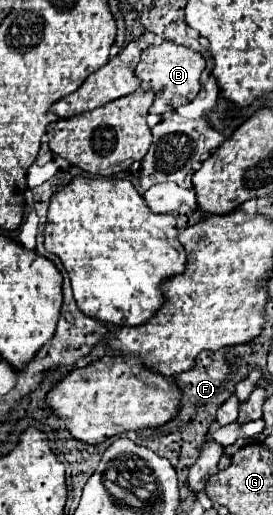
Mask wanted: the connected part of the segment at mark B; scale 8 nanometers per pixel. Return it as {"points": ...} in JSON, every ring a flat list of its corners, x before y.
{"points":[[162,41,160,45,146,47,142,51,142,57,140,57,140,63,136,65,134,75,142,81,144,91,150,89,156,95,156,99,150,107,150,113,162,115,166,111,172,111,180,105,190,103,200,91,200,75,202,75,204,67,206,67,206,61,200,53,196,53,188,47,176,45,172,41]]}

